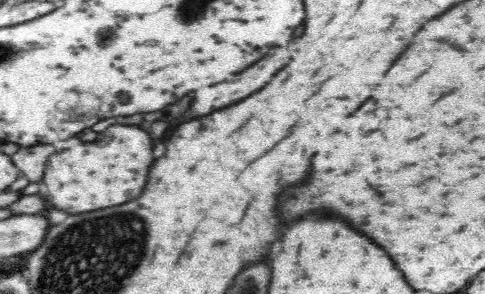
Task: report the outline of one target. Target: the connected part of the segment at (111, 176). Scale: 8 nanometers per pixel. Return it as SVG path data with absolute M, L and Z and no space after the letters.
M111 126L97 140L79 144L61 154L53 154L45 168L45 184L49 198L57 208L71 214L117 206L137 198L143 192L147 174L155 162L153 138L139 126Z

